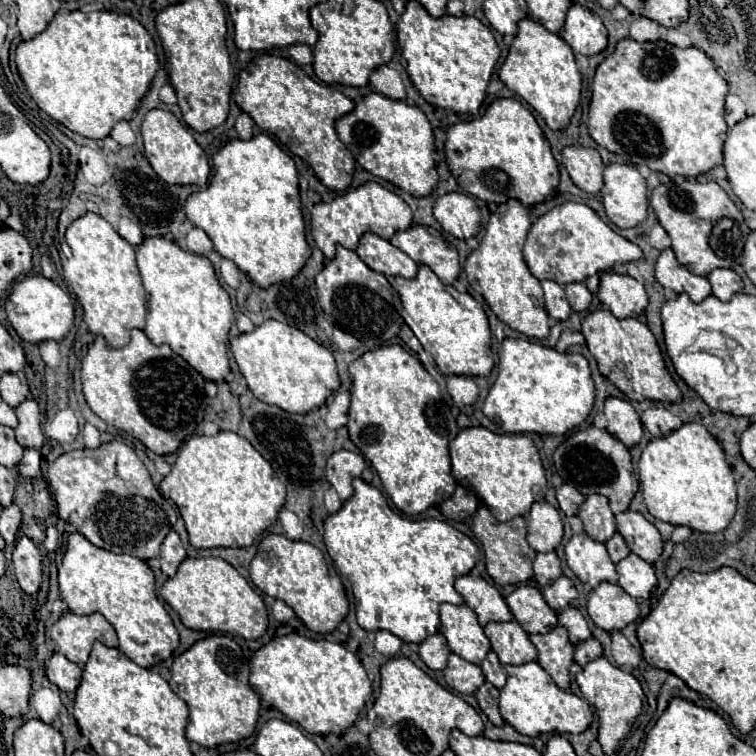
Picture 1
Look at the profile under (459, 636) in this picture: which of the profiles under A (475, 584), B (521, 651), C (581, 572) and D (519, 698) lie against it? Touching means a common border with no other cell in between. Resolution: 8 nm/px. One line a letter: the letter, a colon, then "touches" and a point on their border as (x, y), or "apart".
A: touches (474, 613)
B: touches (488, 638)
C: apart
D: apart

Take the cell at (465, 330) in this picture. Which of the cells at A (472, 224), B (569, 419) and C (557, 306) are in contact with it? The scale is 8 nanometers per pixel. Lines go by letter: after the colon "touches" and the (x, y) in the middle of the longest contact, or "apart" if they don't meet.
A: apart
B: touches (496, 362)
C: apart

